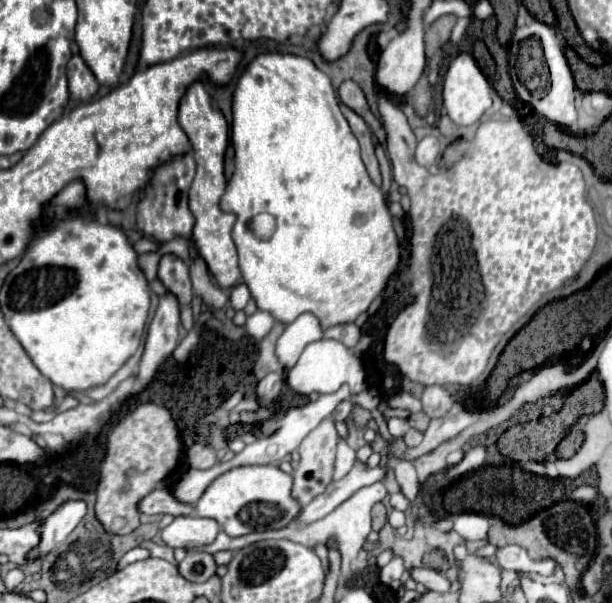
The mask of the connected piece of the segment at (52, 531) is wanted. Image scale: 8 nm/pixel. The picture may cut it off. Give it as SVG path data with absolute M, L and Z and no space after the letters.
M68 501L62 507L58 507L56 513L52 513L40 527L40 543L36 545L36 551L32 553L32 557L28 557L28 561L46 557L74 531L74 527L82 521L84 513L86 513L84 501Z

